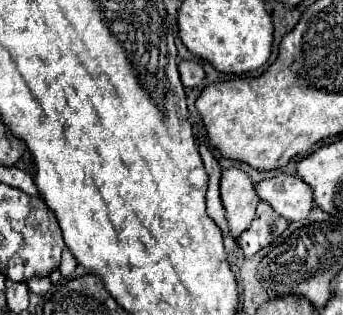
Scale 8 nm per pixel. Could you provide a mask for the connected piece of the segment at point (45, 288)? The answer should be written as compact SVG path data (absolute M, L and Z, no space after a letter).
M43 278L43 280L29 280L27 286L29 286L29 290L31 290L33 294L45 296L45 294L49 292L49 288L51 288L51 280L49 280L49 278Z

